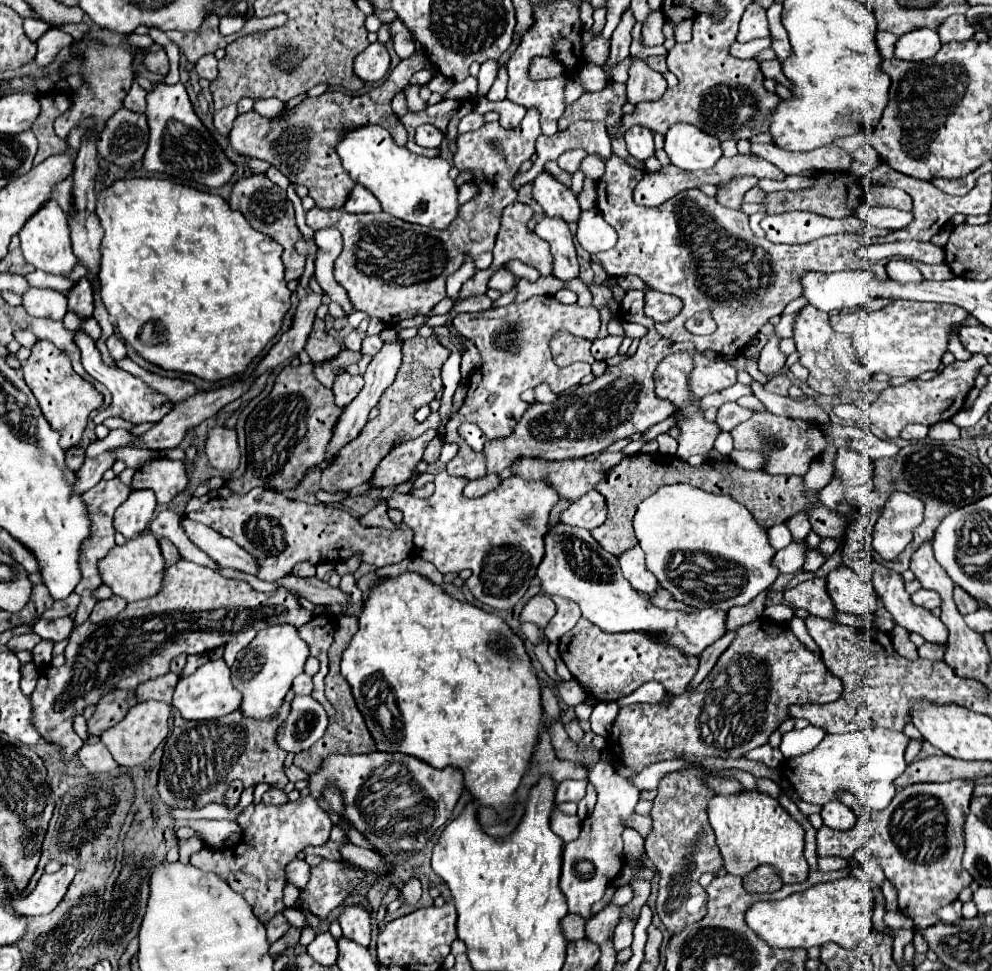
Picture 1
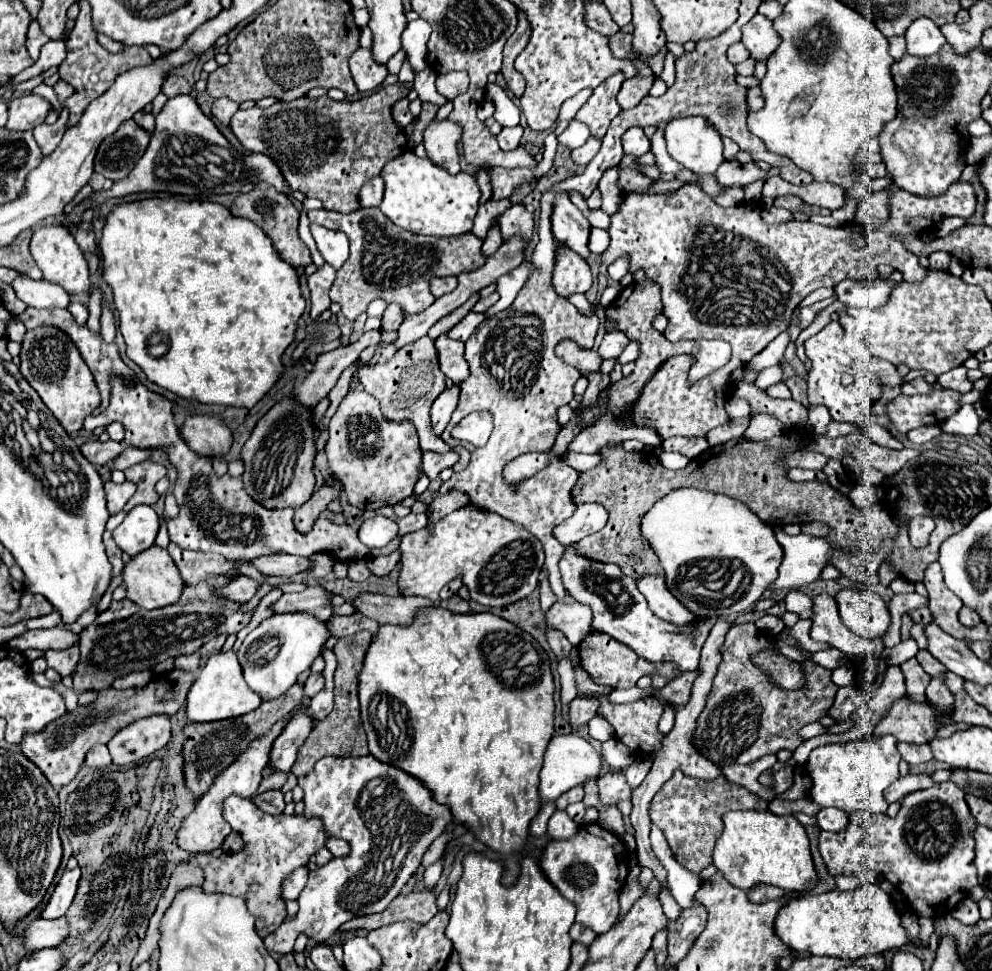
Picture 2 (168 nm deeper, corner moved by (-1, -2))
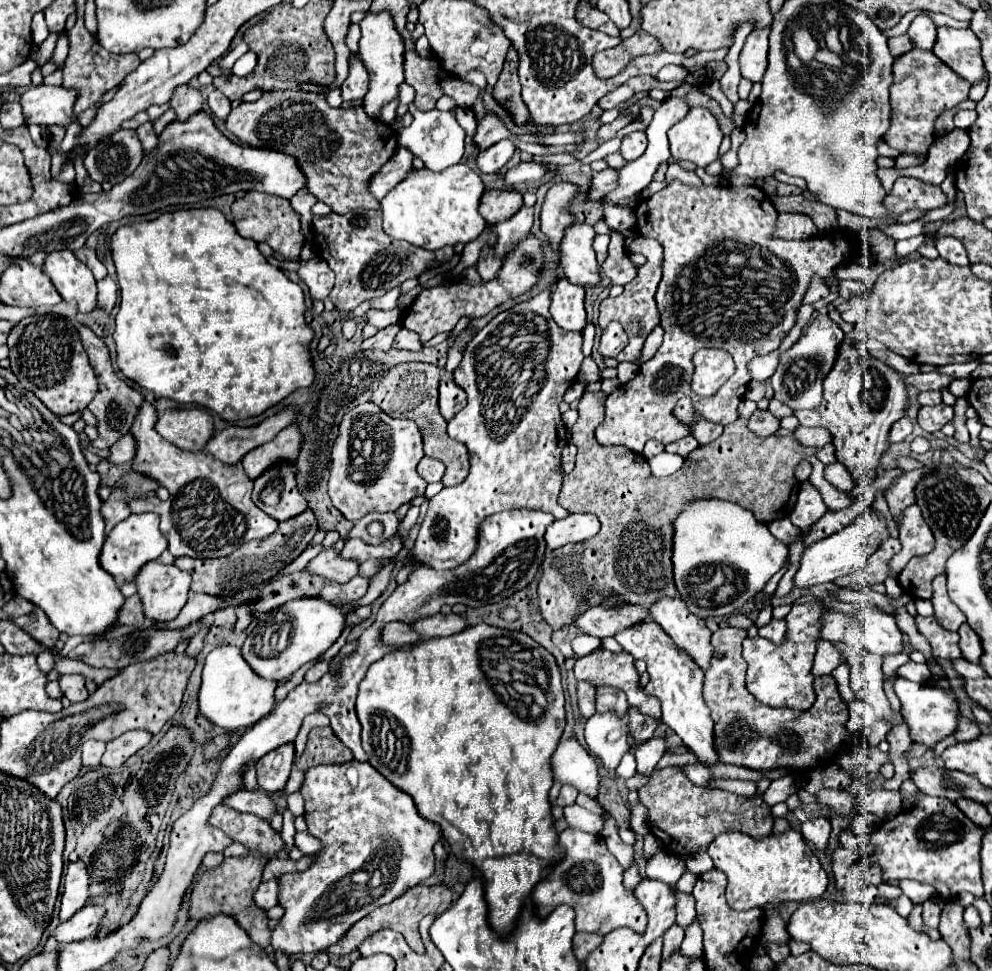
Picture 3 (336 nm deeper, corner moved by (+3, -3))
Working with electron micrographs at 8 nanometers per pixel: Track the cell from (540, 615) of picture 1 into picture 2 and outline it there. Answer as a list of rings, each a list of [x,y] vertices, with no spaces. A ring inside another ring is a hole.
[[[577,601],[573,603],[555,603],[545,611],[545,621],[547,627],[561,629],[573,647],[581,643],[581,639],[591,631],[589,621],[591,621],[591,609],[587,605],[581,605]]]

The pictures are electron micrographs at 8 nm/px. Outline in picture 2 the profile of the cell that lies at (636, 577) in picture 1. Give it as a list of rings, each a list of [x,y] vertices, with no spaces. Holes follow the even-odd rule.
[[[643,575],[637,579],[637,587],[639,591],[645,595],[649,609],[665,619],[671,621],[675,625],[689,625],[693,623],[697,617],[693,613],[689,613],[665,587],[665,579],[661,575]]]

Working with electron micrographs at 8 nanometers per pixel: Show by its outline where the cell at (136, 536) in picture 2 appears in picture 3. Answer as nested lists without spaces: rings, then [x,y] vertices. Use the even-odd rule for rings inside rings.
[[[155,512],[131,514],[129,518],[119,522],[105,538],[105,544],[99,554],[99,564],[113,578],[133,582],[135,576],[139,574],[141,566],[145,566],[151,560],[157,560],[165,550],[167,550],[167,538],[159,530],[159,516]]]

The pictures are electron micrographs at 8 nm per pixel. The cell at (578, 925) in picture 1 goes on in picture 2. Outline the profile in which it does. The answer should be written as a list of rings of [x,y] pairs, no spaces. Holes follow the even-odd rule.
[[[575,923],[569,933],[571,933],[571,939],[573,939],[573,941],[583,943],[583,945],[591,945],[593,939],[597,937],[597,933],[593,933],[589,927],[581,927],[579,923]]]

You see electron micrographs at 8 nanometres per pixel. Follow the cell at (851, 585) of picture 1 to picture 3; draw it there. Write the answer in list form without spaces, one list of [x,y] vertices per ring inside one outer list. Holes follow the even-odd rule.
[[[859,608],[849,616],[855,616],[855,620],[861,624],[859,642],[867,652],[885,658],[903,650],[903,634],[897,628],[893,616],[883,614],[877,608]]]

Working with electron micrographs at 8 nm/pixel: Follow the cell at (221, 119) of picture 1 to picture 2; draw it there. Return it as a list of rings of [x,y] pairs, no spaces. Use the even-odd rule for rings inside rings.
[[[221,97],[221,99],[217,99],[215,103],[213,103],[213,107],[211,107],[211,113],[213,113],[213,117],[221,123],[221,125],[229,125],[229,121],[231,121],[231,117],[235,115],[235,111],[239,109],[239,105],[235,103],[235,101],[229,101],[227,97]]]

